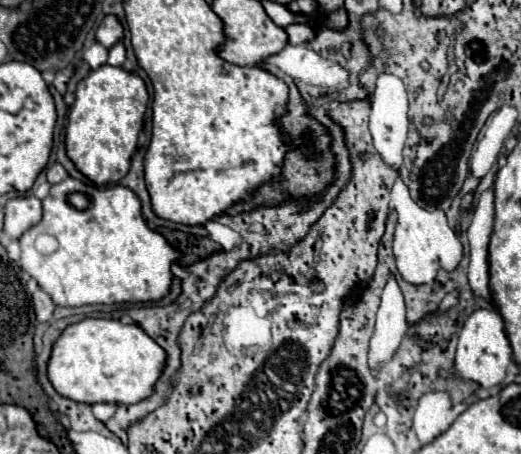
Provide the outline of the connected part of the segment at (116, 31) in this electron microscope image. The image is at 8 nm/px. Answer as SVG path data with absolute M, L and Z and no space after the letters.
M105 16L95 32L97 42L105 48L113 48L121 40L121 36L123 36L123 28L115 16Z

